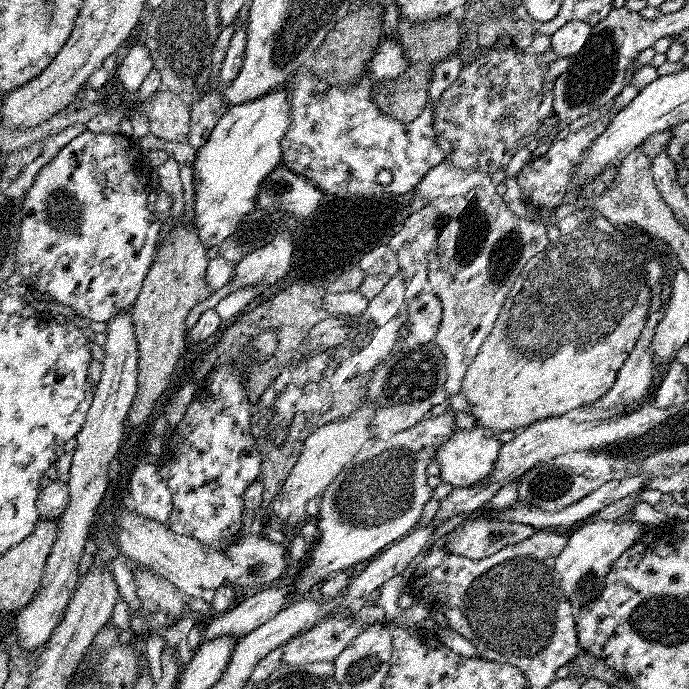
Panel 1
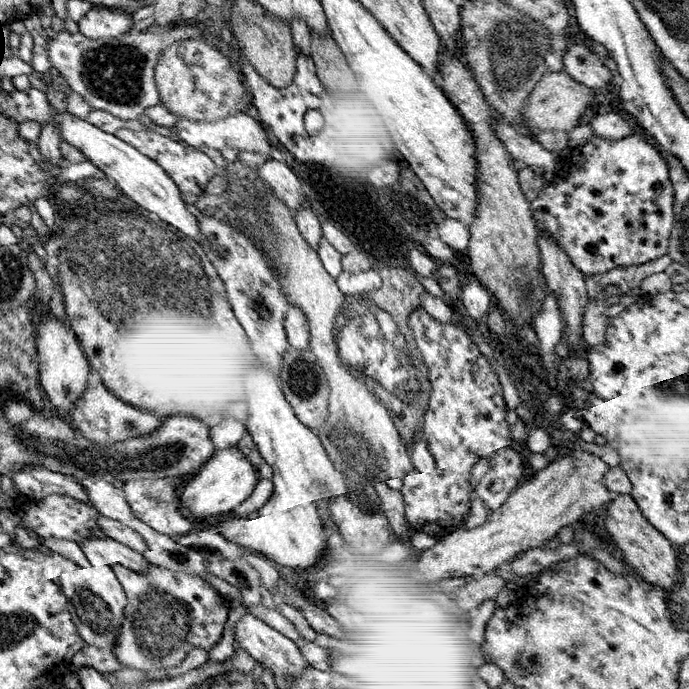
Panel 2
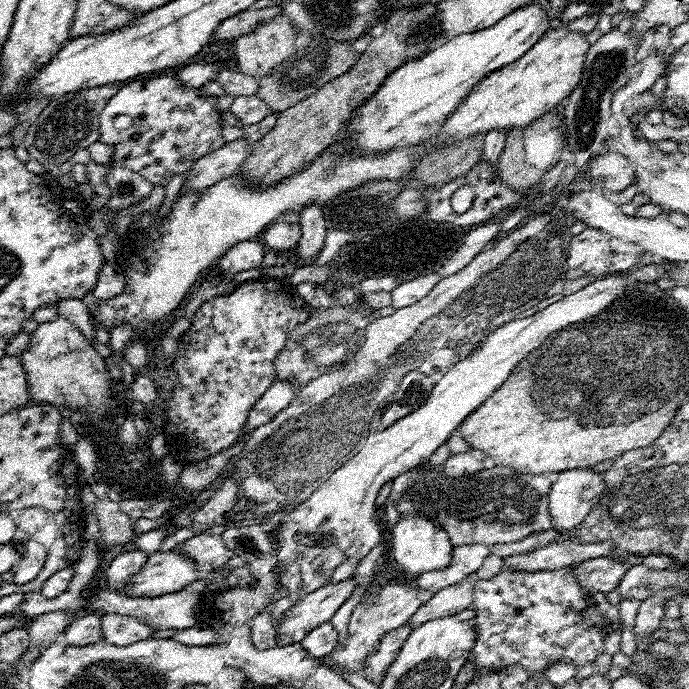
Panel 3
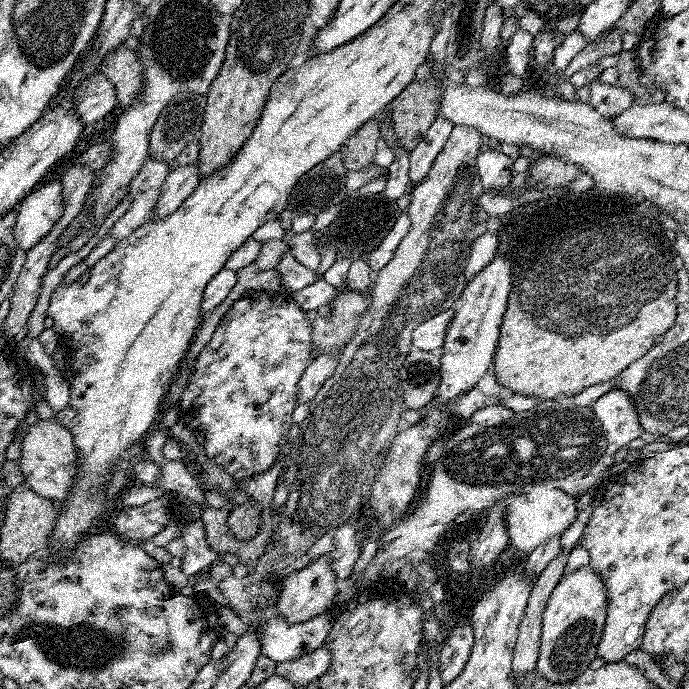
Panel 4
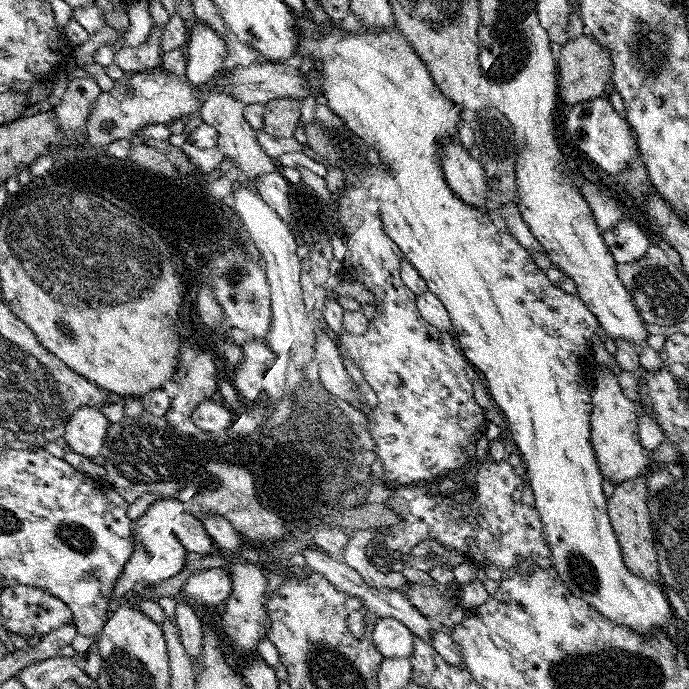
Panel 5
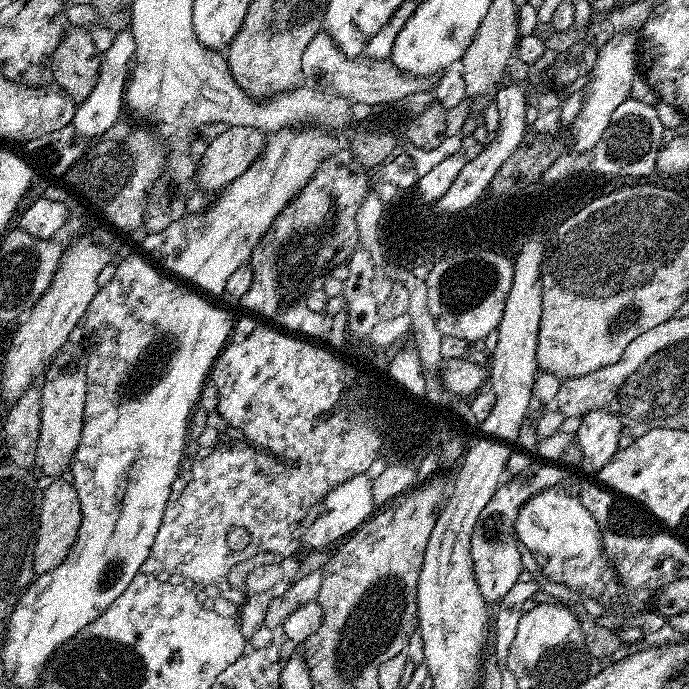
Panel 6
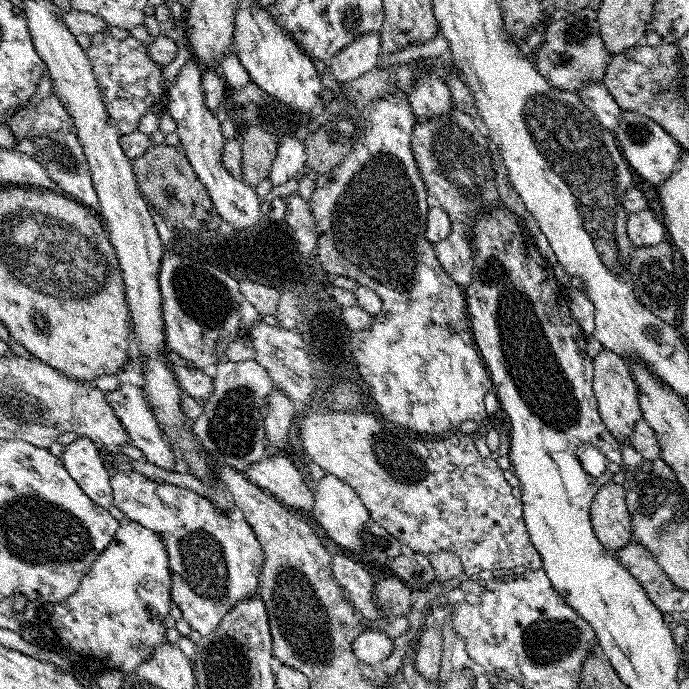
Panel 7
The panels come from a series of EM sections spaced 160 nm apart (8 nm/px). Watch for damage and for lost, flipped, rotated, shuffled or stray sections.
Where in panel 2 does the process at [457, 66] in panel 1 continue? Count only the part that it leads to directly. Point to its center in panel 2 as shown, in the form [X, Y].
[283, 113]

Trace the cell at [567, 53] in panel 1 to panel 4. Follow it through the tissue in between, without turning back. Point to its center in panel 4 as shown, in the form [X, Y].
[598, 18]

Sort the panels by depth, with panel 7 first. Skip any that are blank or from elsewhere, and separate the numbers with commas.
7, 6, 5, 4, 3, 2, 1

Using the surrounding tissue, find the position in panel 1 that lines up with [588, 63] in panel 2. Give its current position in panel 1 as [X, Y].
[129, 69]

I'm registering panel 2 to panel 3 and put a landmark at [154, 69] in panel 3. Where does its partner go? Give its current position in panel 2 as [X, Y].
[654, 157]

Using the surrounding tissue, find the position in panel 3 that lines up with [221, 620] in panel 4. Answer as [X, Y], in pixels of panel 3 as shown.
[96, 553]

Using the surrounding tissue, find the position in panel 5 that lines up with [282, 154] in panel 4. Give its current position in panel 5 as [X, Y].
[407, 130]

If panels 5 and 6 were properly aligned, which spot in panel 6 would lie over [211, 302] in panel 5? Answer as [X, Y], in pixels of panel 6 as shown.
[486, 310]

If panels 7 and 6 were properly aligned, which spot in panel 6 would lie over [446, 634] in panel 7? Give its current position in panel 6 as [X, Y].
[237, 650]

